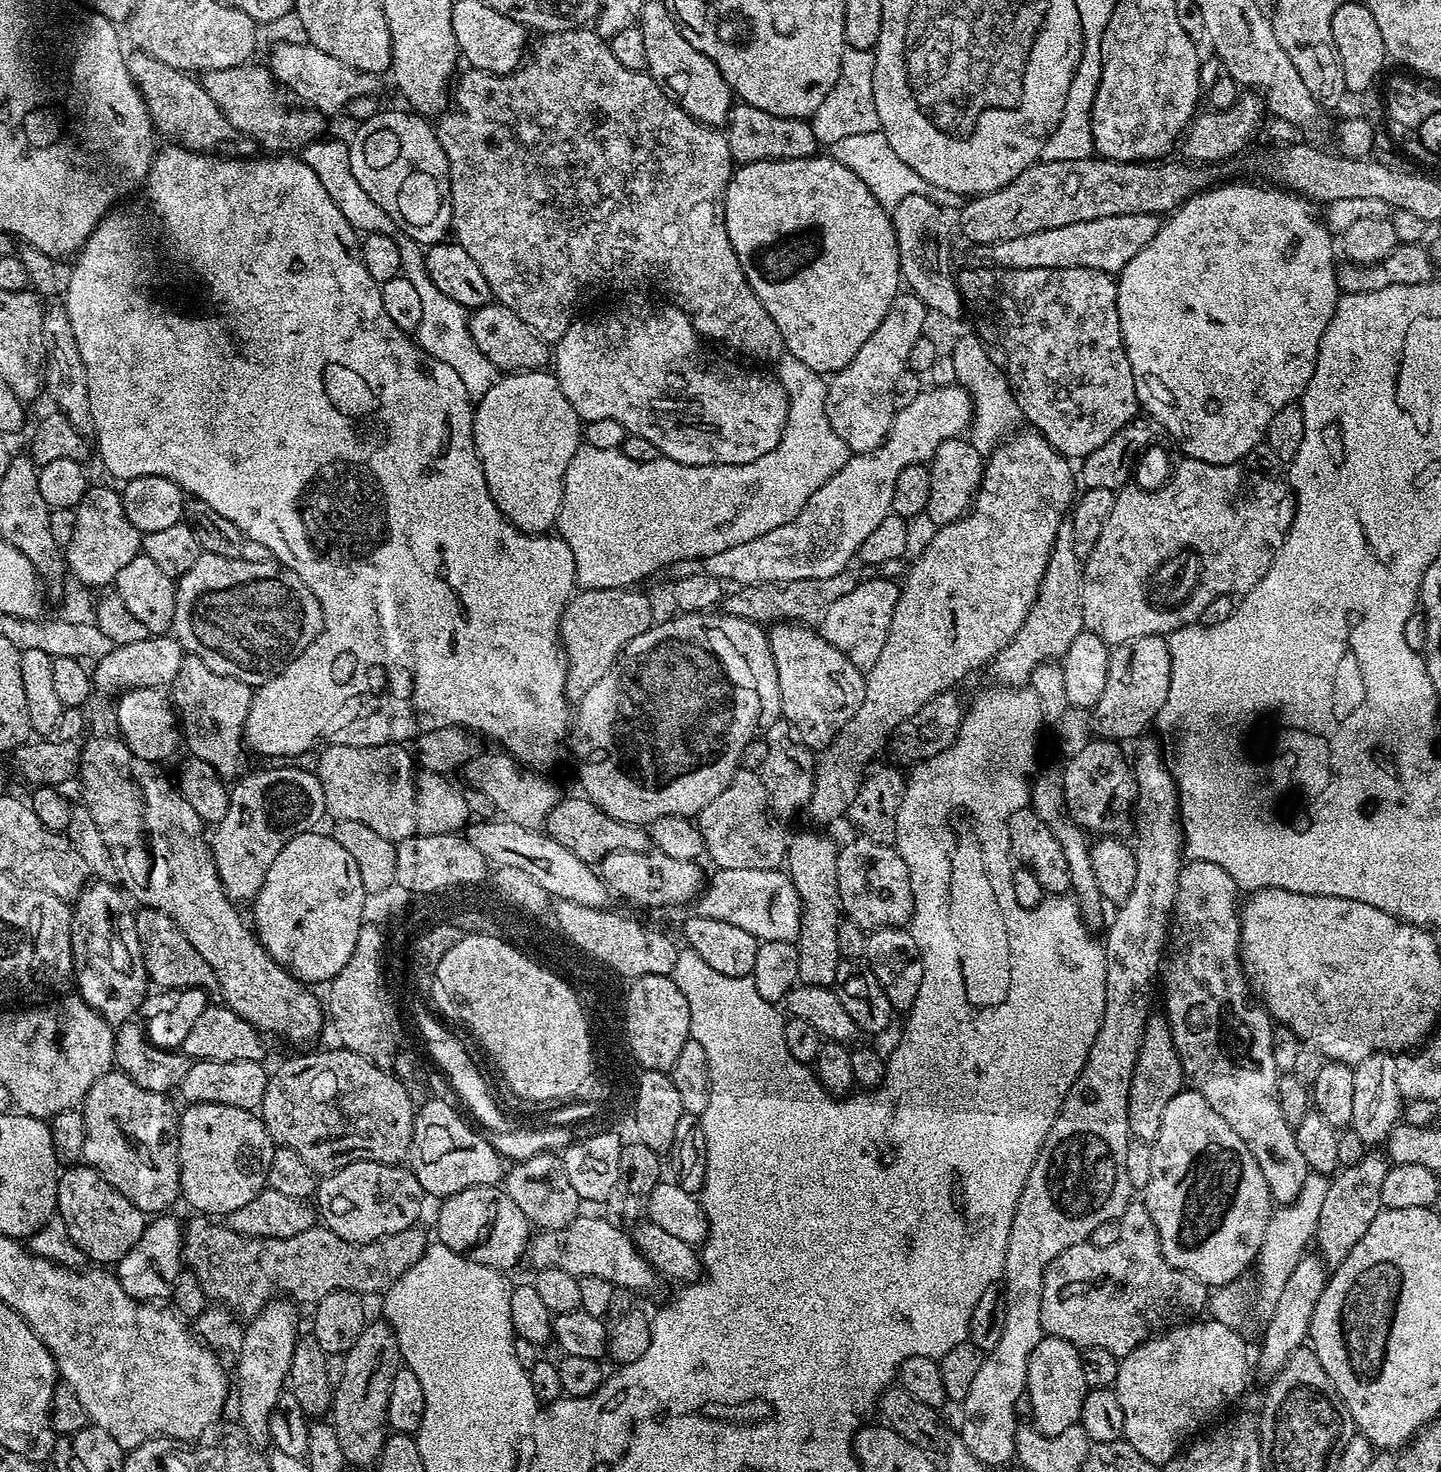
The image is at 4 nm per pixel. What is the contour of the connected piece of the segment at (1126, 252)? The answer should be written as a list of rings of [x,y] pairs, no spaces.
[[[1122,214],[1110,218],[1094,218],[1090,222],[1074,222],[1070,226],[1058,226],[1054,230],[1042,230],[1038,234],[1026,234],[1022,238],[1012,238],[1010,242],[998,242],[997,244],[981,244],[981,261],[998,268],[1017,268],[1018,270],[1038,270],[1039,268],[1089,268],[1090,270],[1102,270],[1109,274],[1119,274],[1158,234],[1162,225],[1159,215],[1150,214]]]

